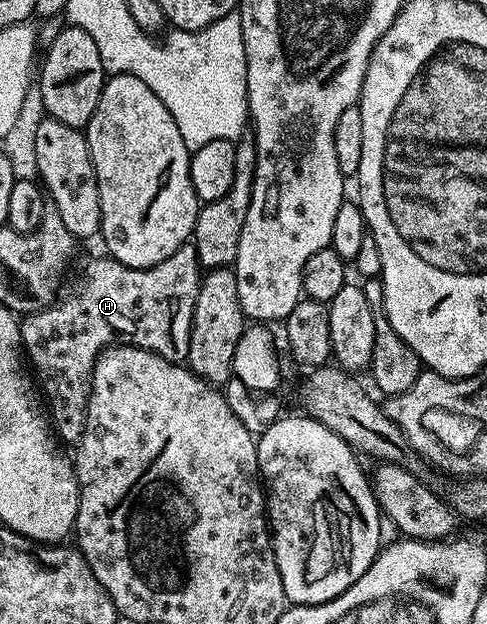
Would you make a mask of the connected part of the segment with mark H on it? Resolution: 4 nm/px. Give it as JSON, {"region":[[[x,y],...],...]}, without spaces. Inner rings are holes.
{"region":[[[192,243],[179,247],[172,255],[168,255],[168,259],[164,259],[164,263],[156,263],[147,269],[128,267],[109,255],[102,255],[99,261],[94,261],[87,267],[86,282],[79,293],[72,294],[67,301],[59,300],[45,309],[39,309],[21,322],[22,348],[40,382],[50,420],[63,442],[77,443],[82,440],[82,432],[86,429],[86,398],[90,396],[90,374],[104,347],[115,343],[135,345],[159,353],[164,359],[175,363],[186,361],[198,283],[202,280],[202,274],[196,247]]]}

